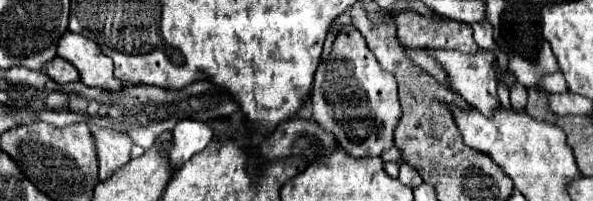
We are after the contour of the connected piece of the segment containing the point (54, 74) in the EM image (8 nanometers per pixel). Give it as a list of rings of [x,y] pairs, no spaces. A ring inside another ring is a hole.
[[[53,58],[45,64],[45,72],[51,80],[55,80],[57,84],[69,84],[79,80],[77,78],[77,70],[73,70],[73,66],[69,66],[63,58]]]

